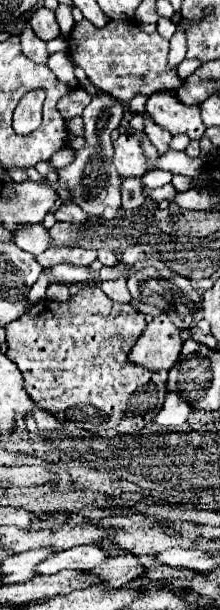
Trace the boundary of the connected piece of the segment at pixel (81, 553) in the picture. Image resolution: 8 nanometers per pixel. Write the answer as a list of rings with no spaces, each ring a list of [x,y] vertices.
[[[81,544],[69,550],[61,550],[53,556],[49,556],[47,560],[43,560],[37,566],[39,574],[55,574],[59,570],[65,568],[73,568],[73,570],[93,570],[97,564],[101,564],[103,560],[109,558],[109,552],[97,544]]]

